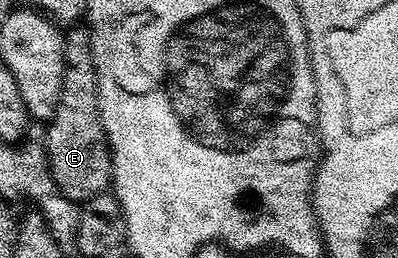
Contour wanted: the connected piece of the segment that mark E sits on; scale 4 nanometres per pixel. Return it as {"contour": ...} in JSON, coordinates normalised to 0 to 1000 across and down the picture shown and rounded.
{"contour":[[[183,97],[163,120],[158,174],[158,360],[148,376],[148,407],[138,422],[133,457],[121,465],[123,512],[108,523],[113,597],[123,620],[123,671],[138,717],[186,779],[211,779],[234,756],[256,752],[276,721],[284,674],[284,597],[274,589],[274,550],[259,500],[254,426],[249,422],[249,314],[244,310],[244,256],[234,217],[234,143],[214,97]]]}

